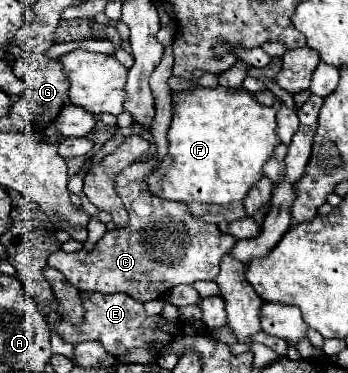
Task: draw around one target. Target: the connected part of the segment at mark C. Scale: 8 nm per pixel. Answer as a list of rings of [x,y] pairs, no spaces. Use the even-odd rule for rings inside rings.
[[[136,162],[124,168],[116,178],[116,192],[122,198],[130,222],[124,228],[108,230],[92,252],[66,254],[58,250],[48,256],[48,266],[60,270],[66,280],[80,292],[114,294],[124,292],[138,302],[164,296],[178,284],[194,284],[198,280],[216,280],[220,260],[232,250],[236,238],[222,234],[216,224],[206,224],[190,216],[186,204],[160,200],[148,192],[146,177],[154,162]],[[170,252],[182,252],[178,262],[170,262]]]

